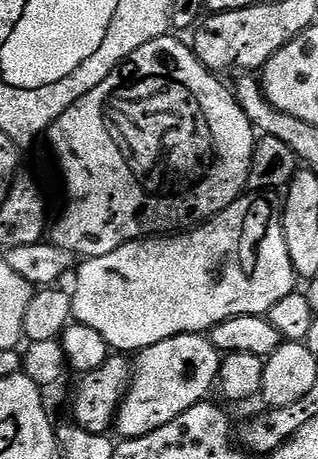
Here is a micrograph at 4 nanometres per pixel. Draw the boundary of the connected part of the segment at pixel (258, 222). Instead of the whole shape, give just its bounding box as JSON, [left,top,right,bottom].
[71,193,298,353]

